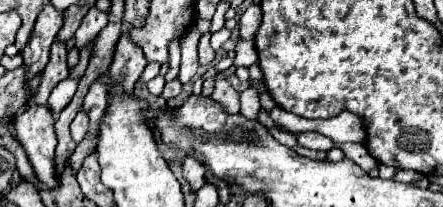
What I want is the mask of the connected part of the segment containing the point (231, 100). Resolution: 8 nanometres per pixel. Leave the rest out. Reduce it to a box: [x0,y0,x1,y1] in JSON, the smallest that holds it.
[212,74,240,114]

